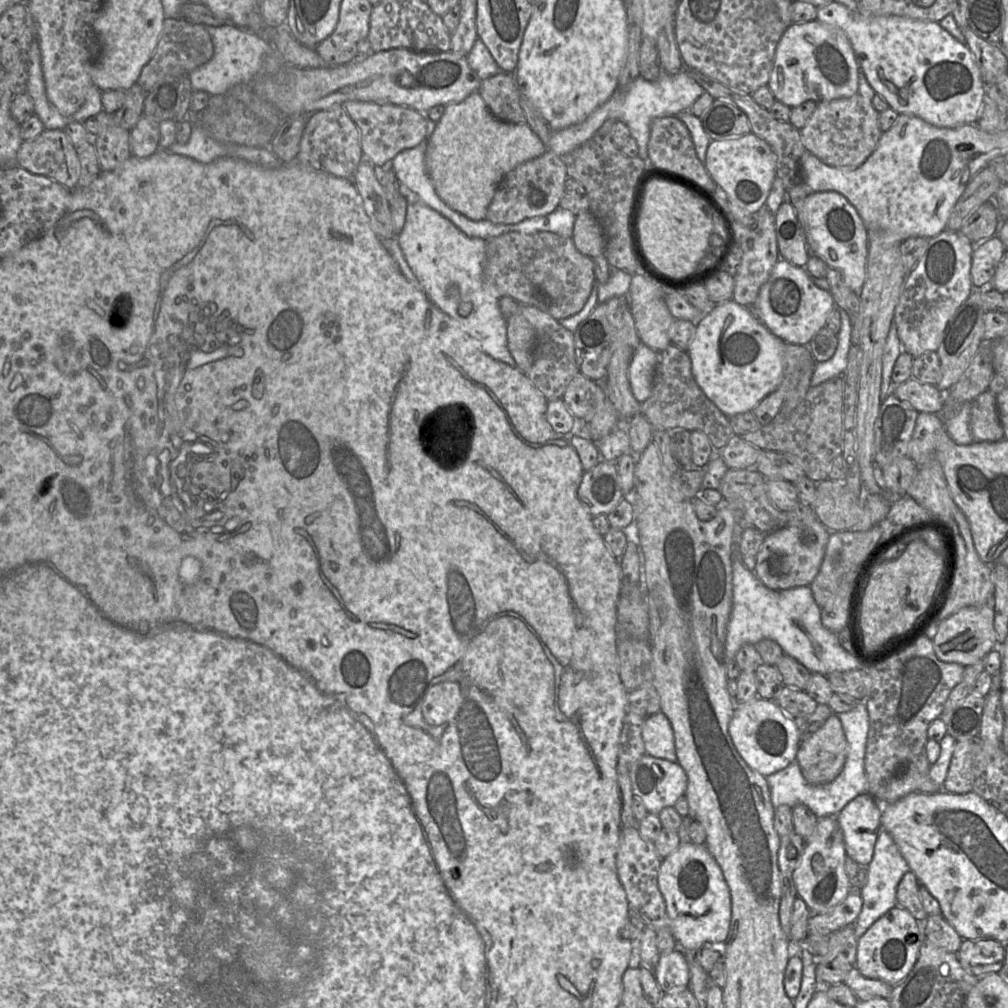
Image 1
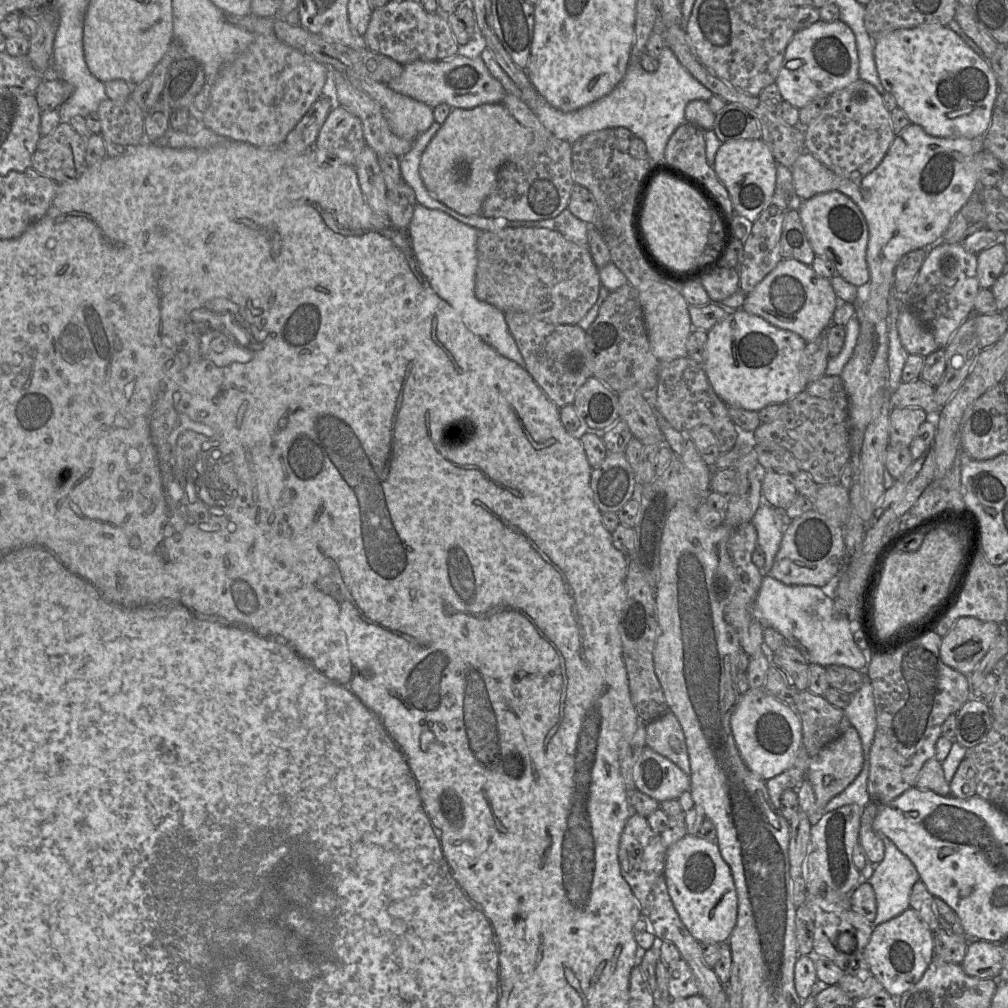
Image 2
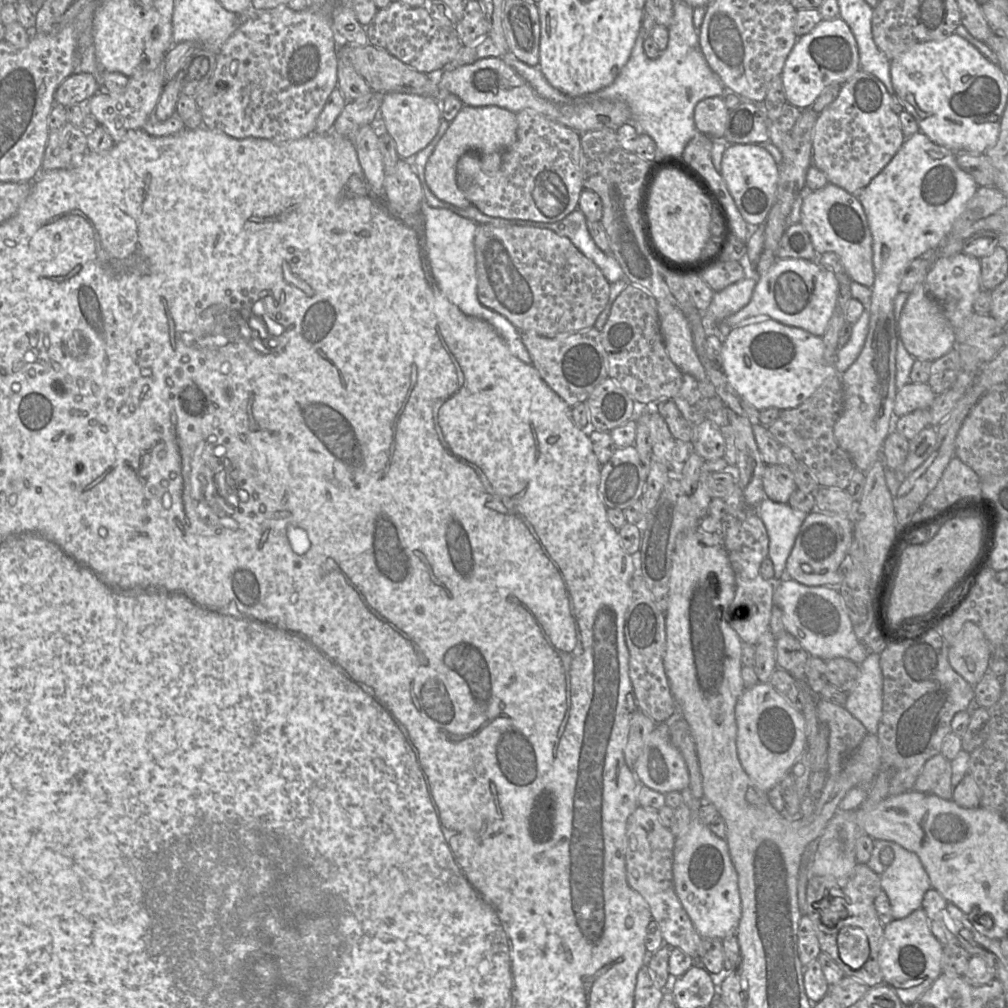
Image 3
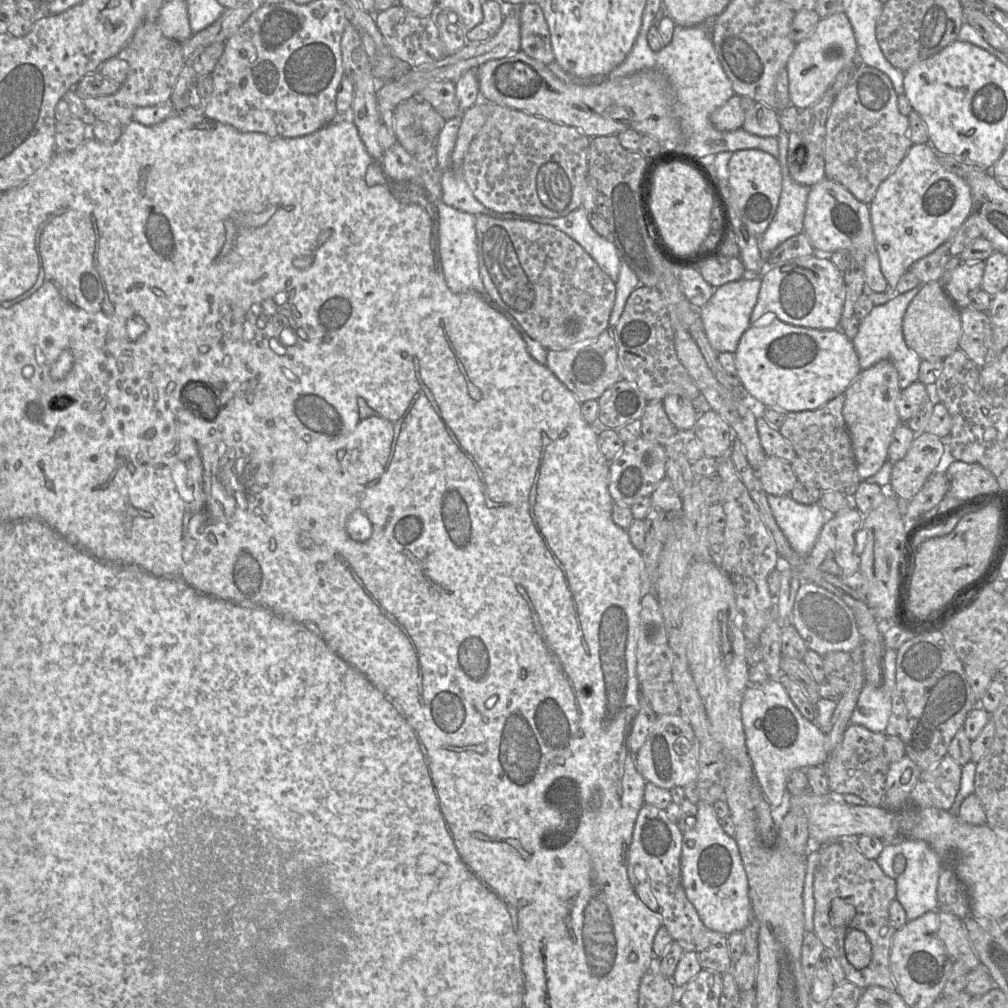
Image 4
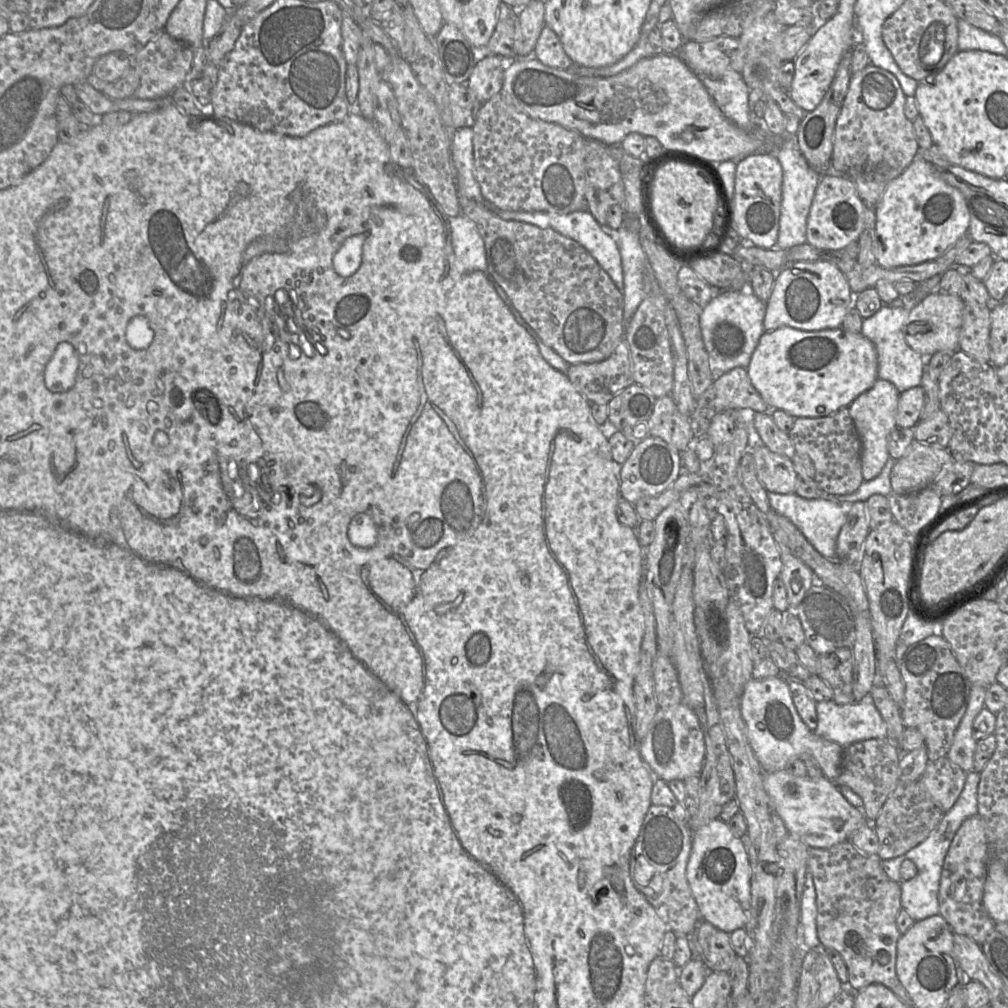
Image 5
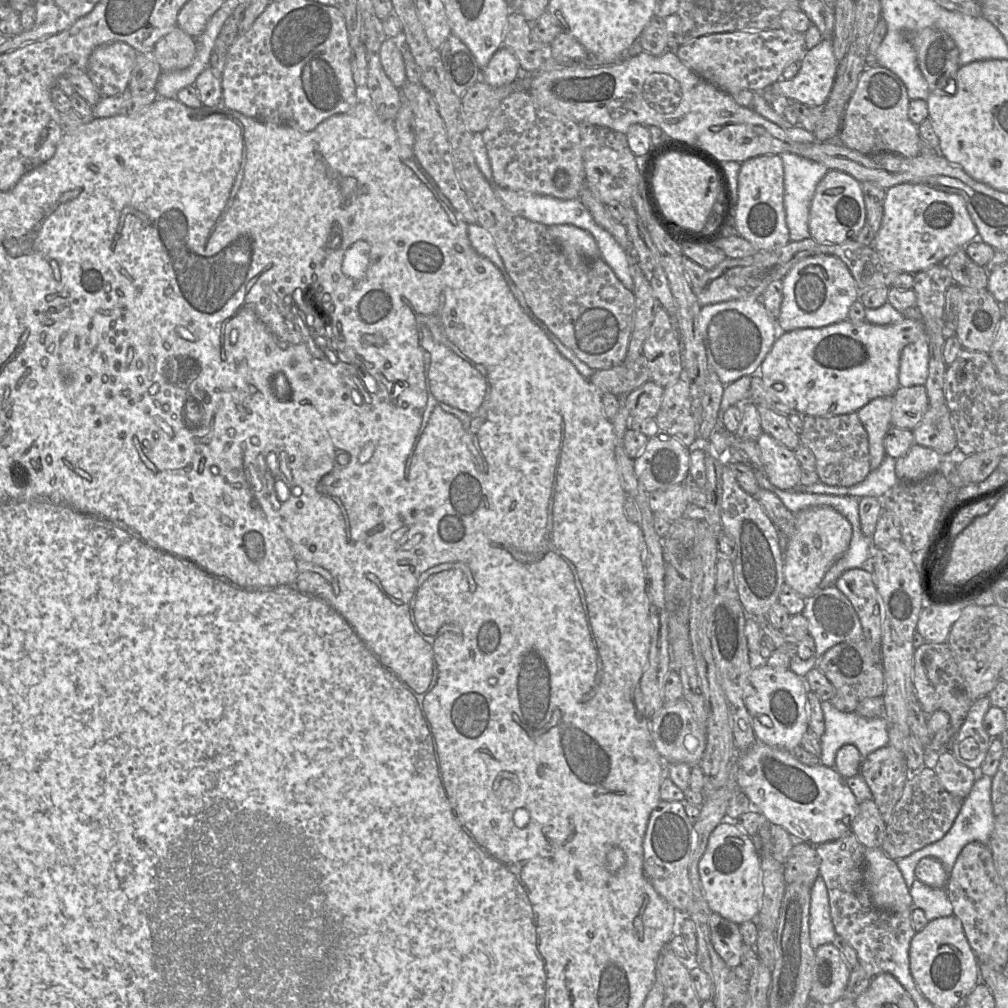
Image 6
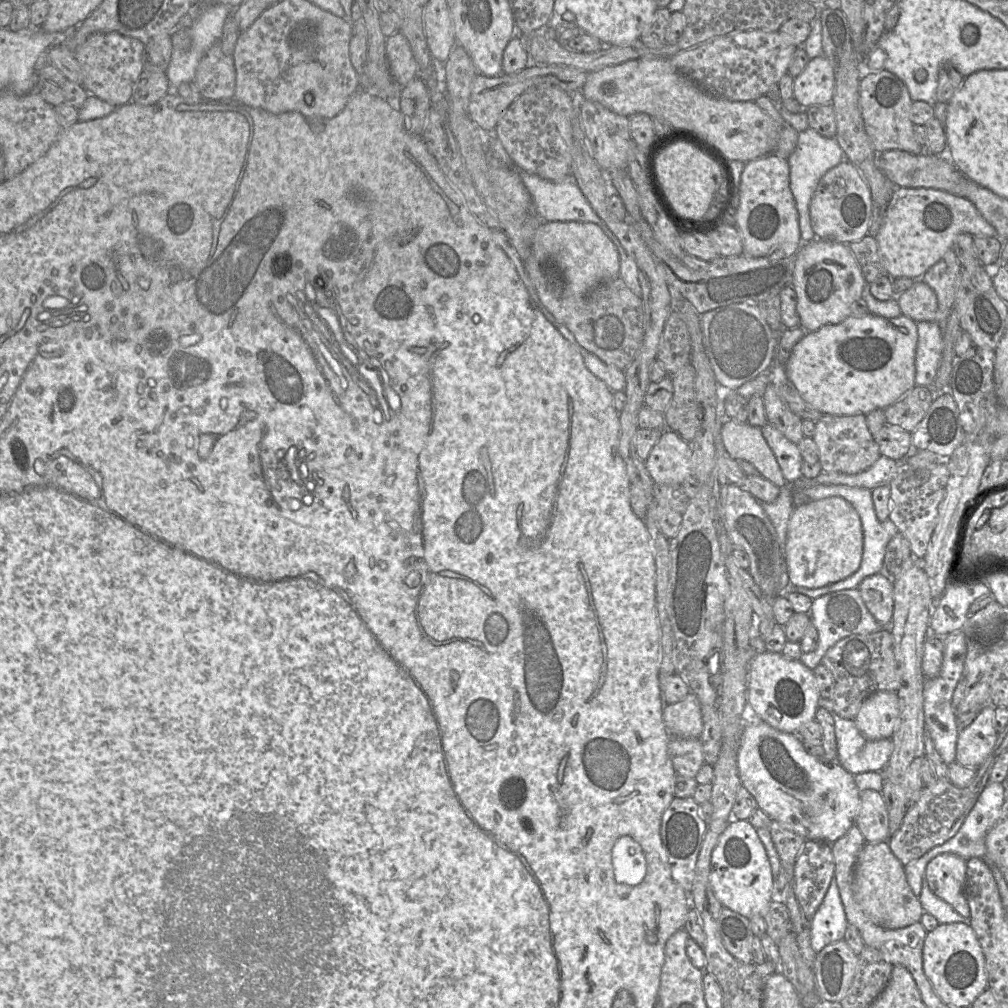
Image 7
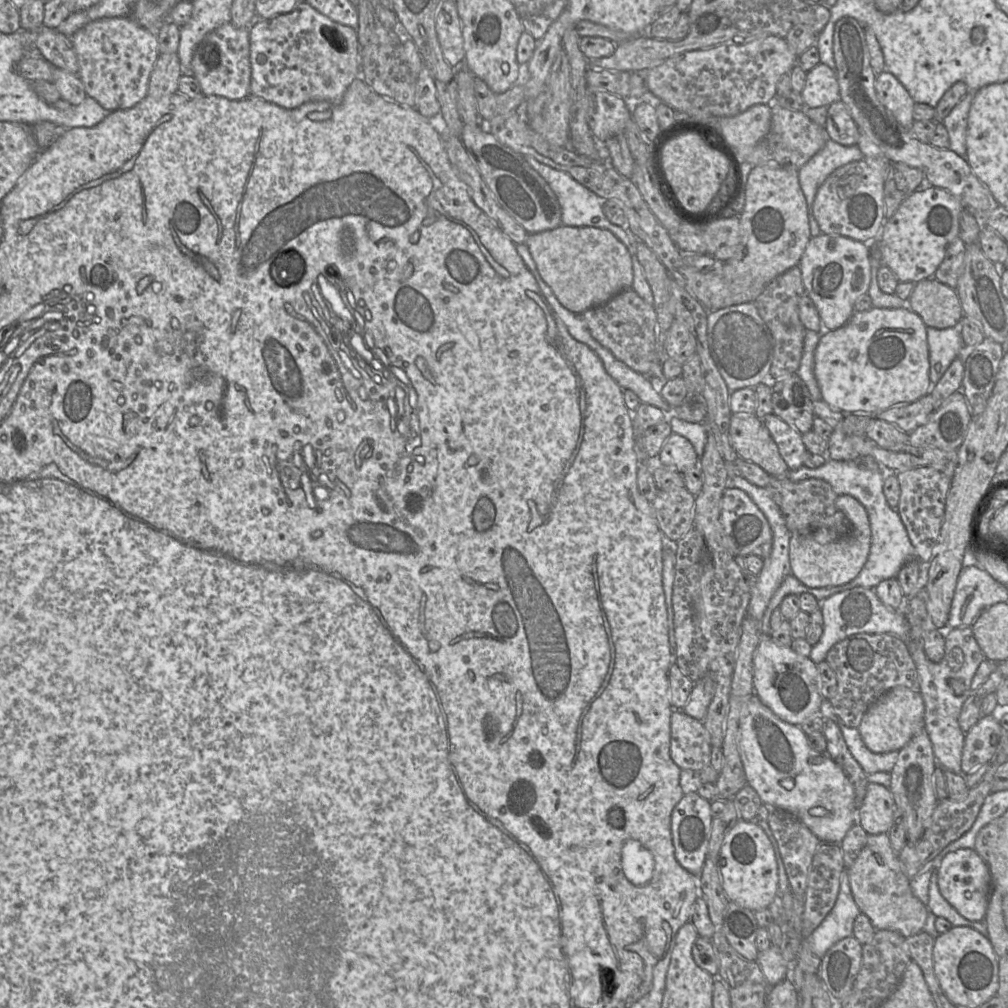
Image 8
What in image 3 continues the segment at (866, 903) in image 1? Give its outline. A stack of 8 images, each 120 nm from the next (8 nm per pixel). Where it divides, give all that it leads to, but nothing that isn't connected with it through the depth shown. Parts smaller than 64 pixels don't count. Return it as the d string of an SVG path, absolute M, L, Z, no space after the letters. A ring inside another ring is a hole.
M900 845L892 846L893 862L880 875L882 891L888 896L894 920L920 909L925 892L931 889L929 877L919 857Z

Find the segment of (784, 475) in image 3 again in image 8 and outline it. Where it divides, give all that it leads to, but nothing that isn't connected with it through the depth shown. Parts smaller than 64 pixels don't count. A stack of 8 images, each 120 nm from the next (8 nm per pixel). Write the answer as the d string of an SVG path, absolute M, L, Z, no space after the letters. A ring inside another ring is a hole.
M773 413L764 416L762 422L769 430L788 468L796 470L803 466L807 450L802 441L802 434Z

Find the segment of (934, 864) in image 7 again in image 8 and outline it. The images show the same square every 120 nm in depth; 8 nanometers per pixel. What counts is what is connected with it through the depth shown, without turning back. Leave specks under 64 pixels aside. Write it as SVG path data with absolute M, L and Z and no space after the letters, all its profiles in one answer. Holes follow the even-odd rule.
M959 849L945 855L937 871L940 894L965 919L983 921L992 888L991 873L974 849Z

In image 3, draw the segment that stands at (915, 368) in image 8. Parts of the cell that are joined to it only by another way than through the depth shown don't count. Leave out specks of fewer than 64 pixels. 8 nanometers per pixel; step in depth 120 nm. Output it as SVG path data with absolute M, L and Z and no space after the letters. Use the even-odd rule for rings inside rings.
M923 283L909 293L900 316L899 337L909 354L918 360L935 361L956 346L956 331ZM768 320L734 328L722 339L721 369L733 389L758 411L793 409L808 399L828 378L840 376L835 368L836 354L825 349L822 337L802 329Z

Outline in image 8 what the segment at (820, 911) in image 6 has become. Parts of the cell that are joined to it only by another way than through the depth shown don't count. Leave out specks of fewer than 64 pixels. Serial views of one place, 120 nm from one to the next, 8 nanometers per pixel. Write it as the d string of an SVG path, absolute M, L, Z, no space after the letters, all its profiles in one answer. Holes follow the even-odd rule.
M844 870L840 876L839 893L832 910L807 938L812 951L822 958L835 943L852 936L854 920L860 913L851 892L848 872Z

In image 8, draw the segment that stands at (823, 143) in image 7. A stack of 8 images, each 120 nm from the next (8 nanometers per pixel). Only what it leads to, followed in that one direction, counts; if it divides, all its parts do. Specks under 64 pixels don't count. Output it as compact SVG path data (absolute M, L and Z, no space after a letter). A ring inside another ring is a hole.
M829 139L819 152L798 169L799 184L807 203L810 234L812 237L821 234L812 210L818 188L836 169L862 159L863 154L856 145L845 146Z

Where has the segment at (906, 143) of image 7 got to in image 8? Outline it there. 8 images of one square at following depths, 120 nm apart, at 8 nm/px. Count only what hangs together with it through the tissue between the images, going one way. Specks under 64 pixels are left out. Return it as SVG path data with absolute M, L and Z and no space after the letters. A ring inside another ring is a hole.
M883 71L876 75L874 86L877 97L885 108L898 123L911 129L915 102L899 80L893 74Z

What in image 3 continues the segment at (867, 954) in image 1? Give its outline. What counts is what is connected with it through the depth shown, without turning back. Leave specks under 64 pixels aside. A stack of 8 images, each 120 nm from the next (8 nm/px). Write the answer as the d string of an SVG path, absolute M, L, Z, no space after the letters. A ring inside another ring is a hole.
M917 909L903 919L884 926L878 962L883 984L897 994L903 1005L911 1006L942 973L943 945L931 933L926 913Z

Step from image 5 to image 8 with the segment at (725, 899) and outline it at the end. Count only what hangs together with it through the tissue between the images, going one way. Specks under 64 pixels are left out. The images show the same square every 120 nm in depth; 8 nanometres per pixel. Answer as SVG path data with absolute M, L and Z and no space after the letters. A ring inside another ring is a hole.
M739 820L725 836L718 857L723 890L731 902L752 911L767 908L779 894L778 867L768 836L757 824Z

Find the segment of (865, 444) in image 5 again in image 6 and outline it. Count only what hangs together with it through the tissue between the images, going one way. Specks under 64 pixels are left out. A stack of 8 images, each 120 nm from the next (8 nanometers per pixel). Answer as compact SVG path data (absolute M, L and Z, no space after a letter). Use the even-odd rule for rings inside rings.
M893 396L880 397L873 399L856 412L868 435L871 471L877 469L886 456L884 438L892 427L892 408Z

